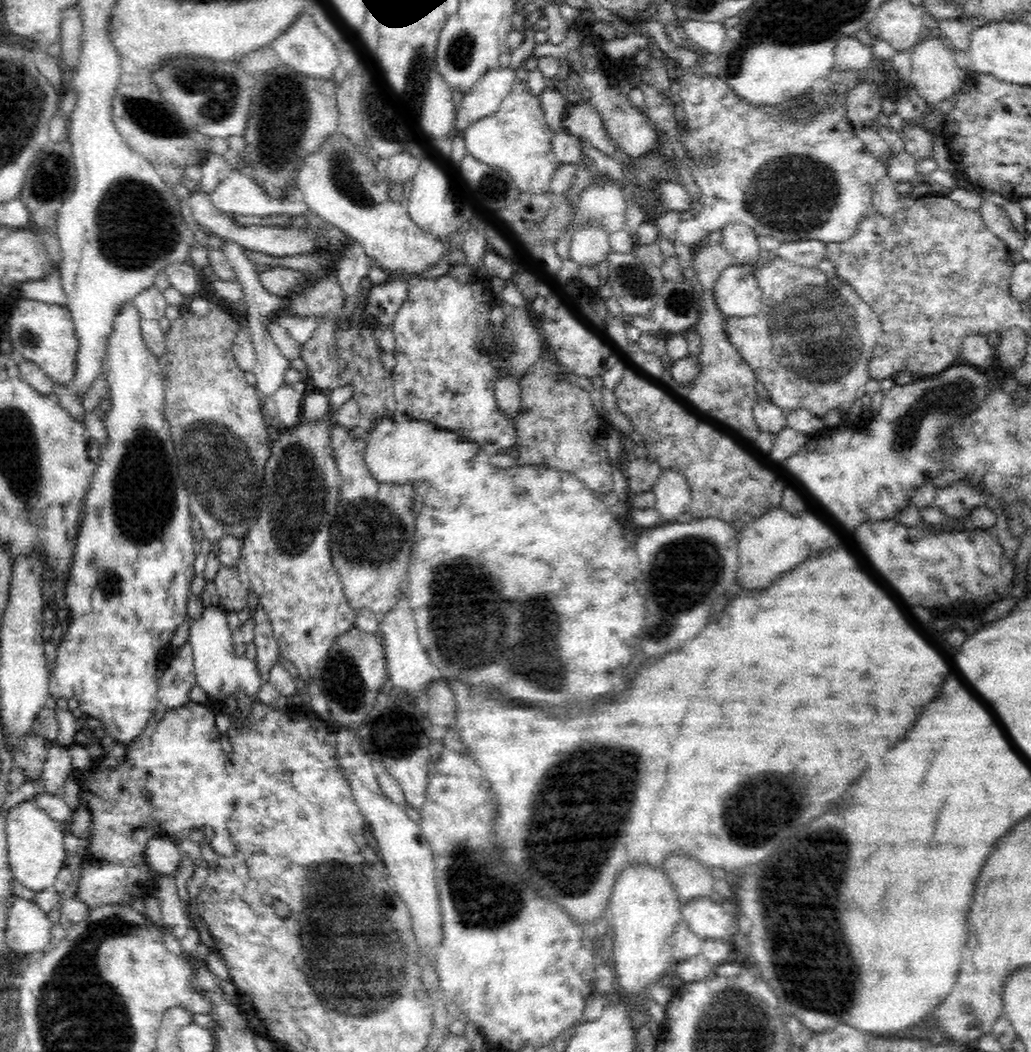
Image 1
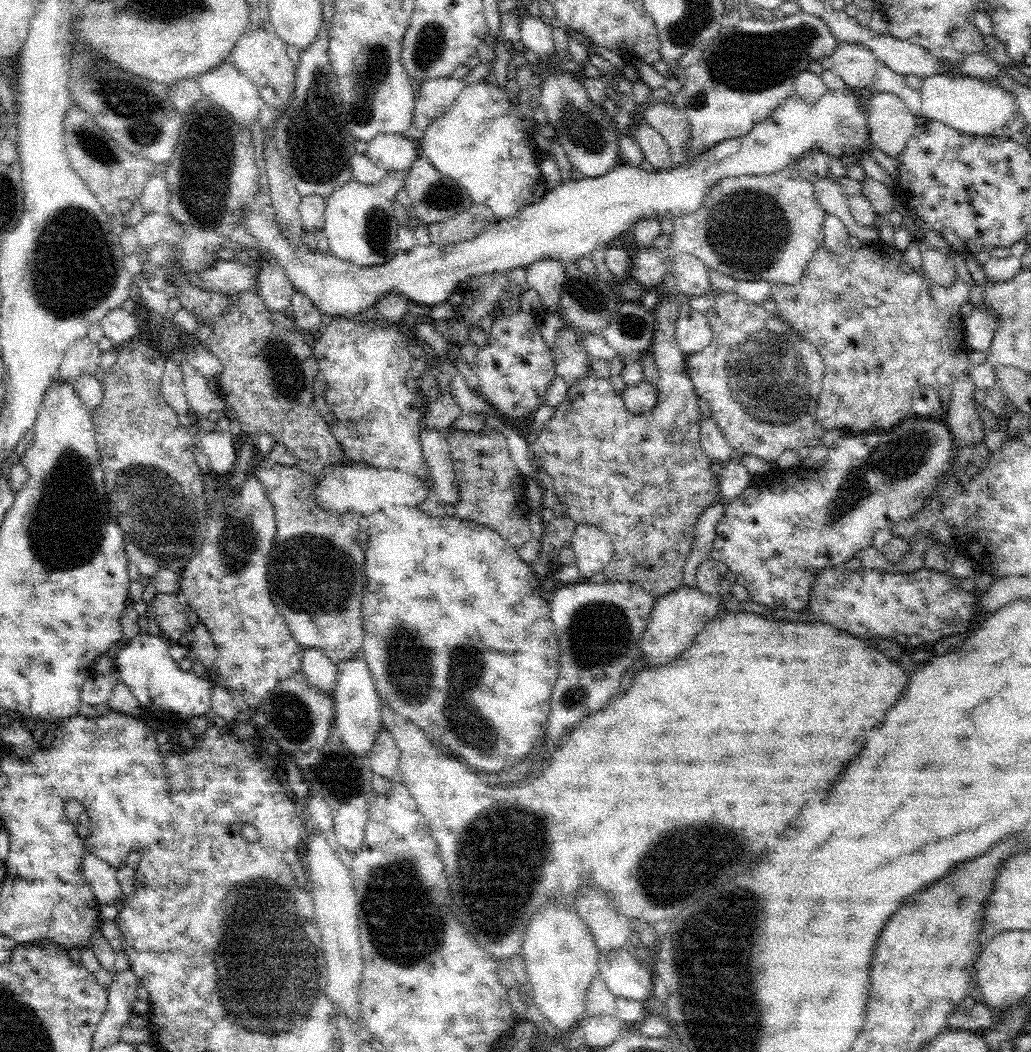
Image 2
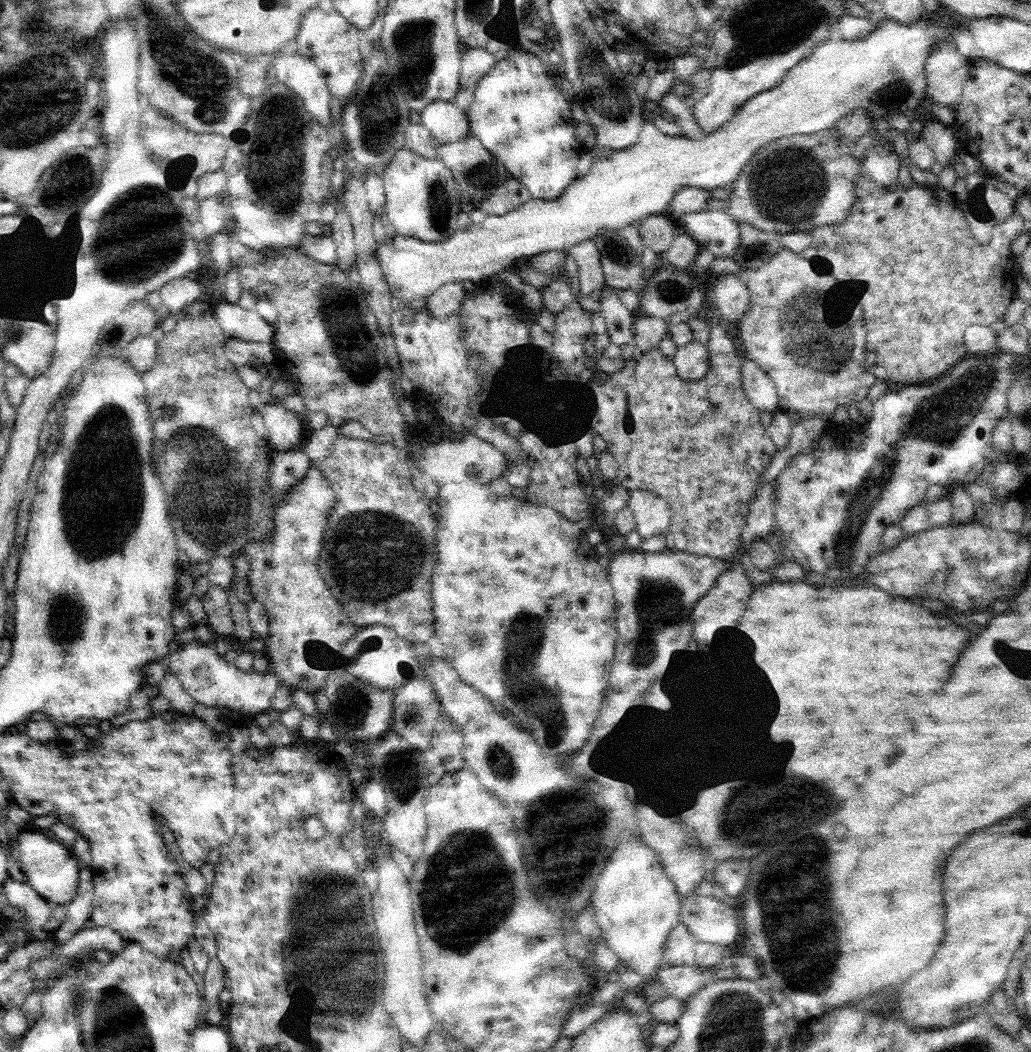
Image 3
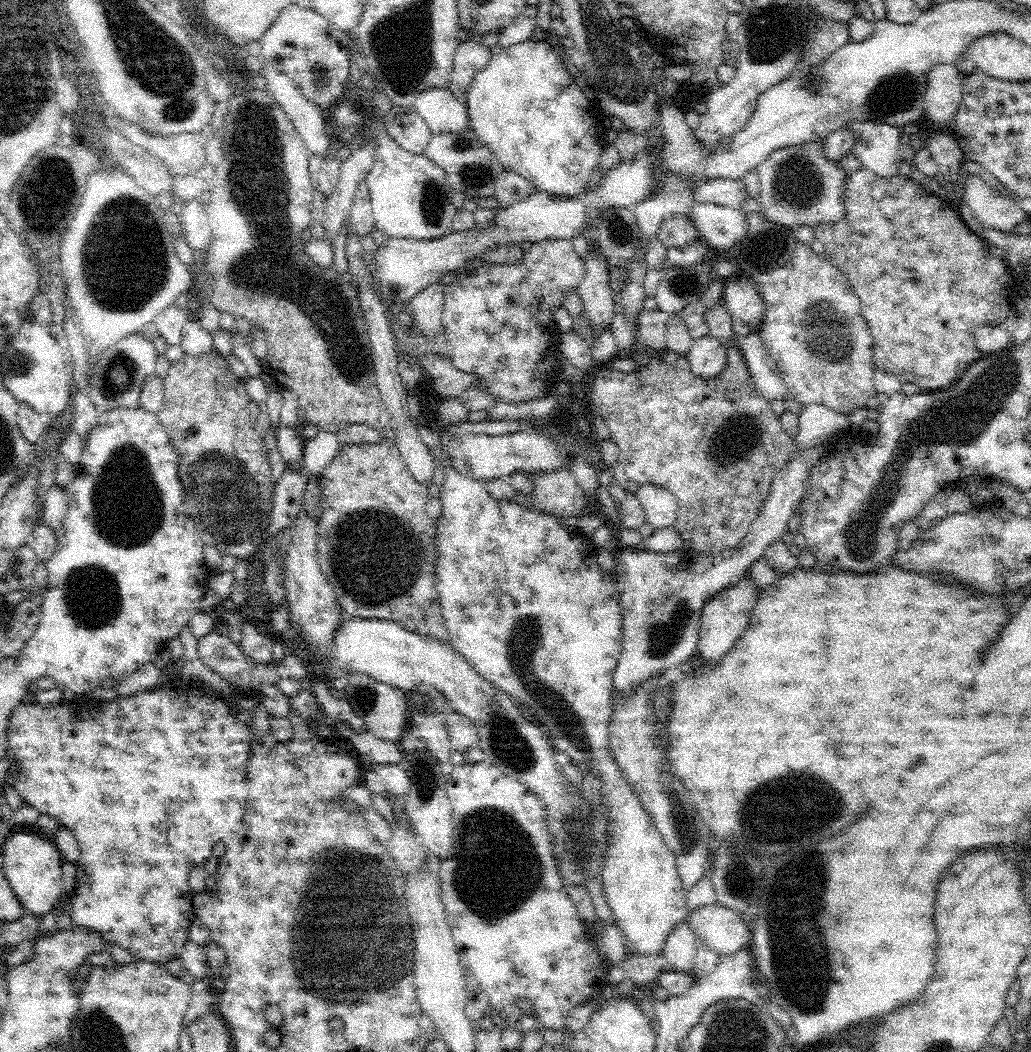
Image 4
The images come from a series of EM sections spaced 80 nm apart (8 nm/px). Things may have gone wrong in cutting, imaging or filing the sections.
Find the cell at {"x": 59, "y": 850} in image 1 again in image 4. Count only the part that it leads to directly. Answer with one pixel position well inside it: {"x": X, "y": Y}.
{"x": 32, "y": 865}

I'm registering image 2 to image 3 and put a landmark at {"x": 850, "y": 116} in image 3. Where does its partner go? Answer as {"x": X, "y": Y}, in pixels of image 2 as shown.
{"x": 804, "y": 168}

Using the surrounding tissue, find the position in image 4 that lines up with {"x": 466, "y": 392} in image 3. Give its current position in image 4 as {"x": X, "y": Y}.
{"x": 460, "y": 383}

